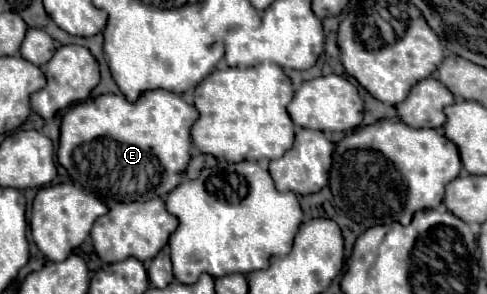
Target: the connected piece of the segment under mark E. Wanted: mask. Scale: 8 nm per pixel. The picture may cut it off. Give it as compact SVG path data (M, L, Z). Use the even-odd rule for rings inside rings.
M167 90L143 92L133 104L117 94L89 98L63 116L57 160L75 182L105 204L151 200L183 182L191 160L189 130L197 118L195 106Z

